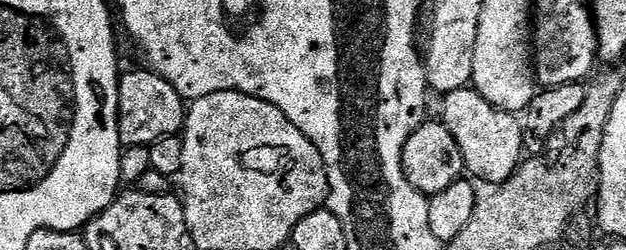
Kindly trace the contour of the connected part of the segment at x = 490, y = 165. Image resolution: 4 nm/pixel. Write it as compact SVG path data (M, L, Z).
M474 88L447 94L444 102L446 102L444 121L452 136L460 144L462 159L466 161L466 170L474 173L475 179L483 178L484 181L490 182L489 184L507 182L524 158L524 153L522 154L524 130L519 119L513 113L495 107Z

